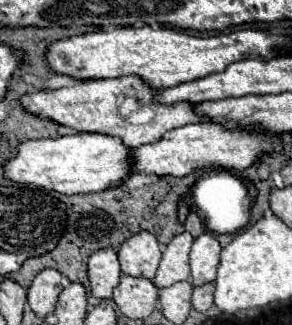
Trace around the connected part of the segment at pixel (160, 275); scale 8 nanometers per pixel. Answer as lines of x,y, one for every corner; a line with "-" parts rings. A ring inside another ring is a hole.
189,232
177,234
163,250
161,264
153,278
157,288
167,288
175,282
189,278
189,250
193,244
193,236

